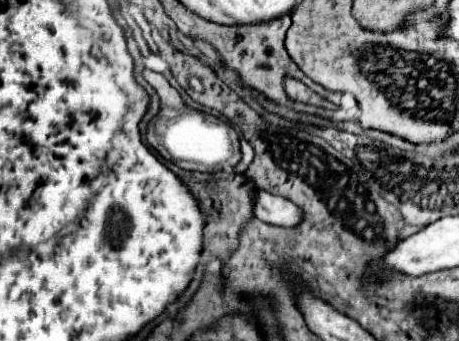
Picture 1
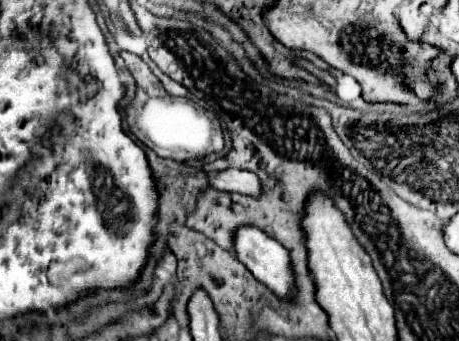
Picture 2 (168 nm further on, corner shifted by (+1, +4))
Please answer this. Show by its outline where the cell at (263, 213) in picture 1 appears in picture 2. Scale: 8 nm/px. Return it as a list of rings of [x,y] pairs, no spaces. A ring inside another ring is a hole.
[[[227,168],[209,174],[209,186],[225,192],[241,192],[247,196],[257,196],[257,192],[261,192],[257,174],[239,168]]]

